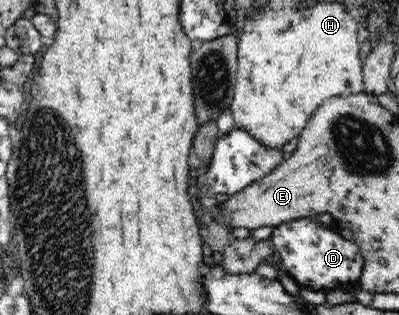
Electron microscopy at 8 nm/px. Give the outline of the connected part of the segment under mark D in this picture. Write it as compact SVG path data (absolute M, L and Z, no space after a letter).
M300 218L275 228L270 238L273 248L280 253L283 270L300 287L328 291L358 285L364 267L360 248L326 224L320 224L314 218Z

